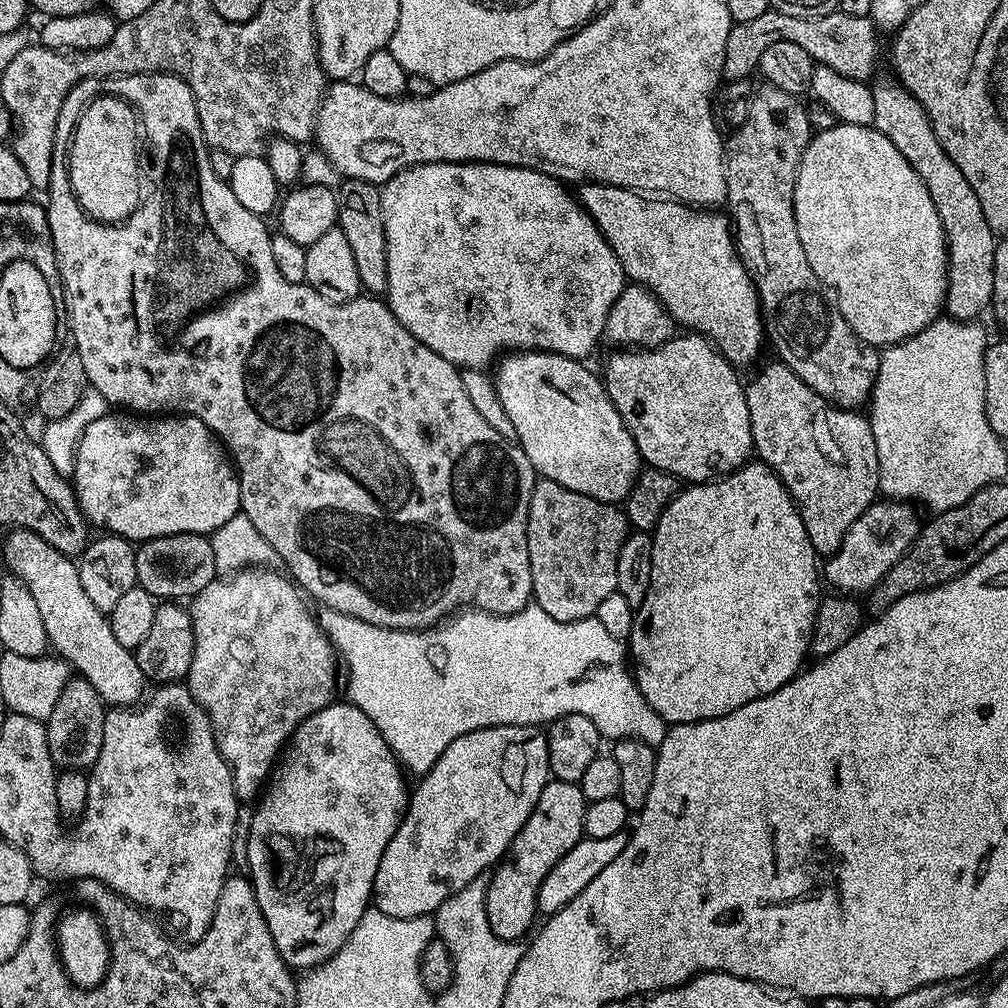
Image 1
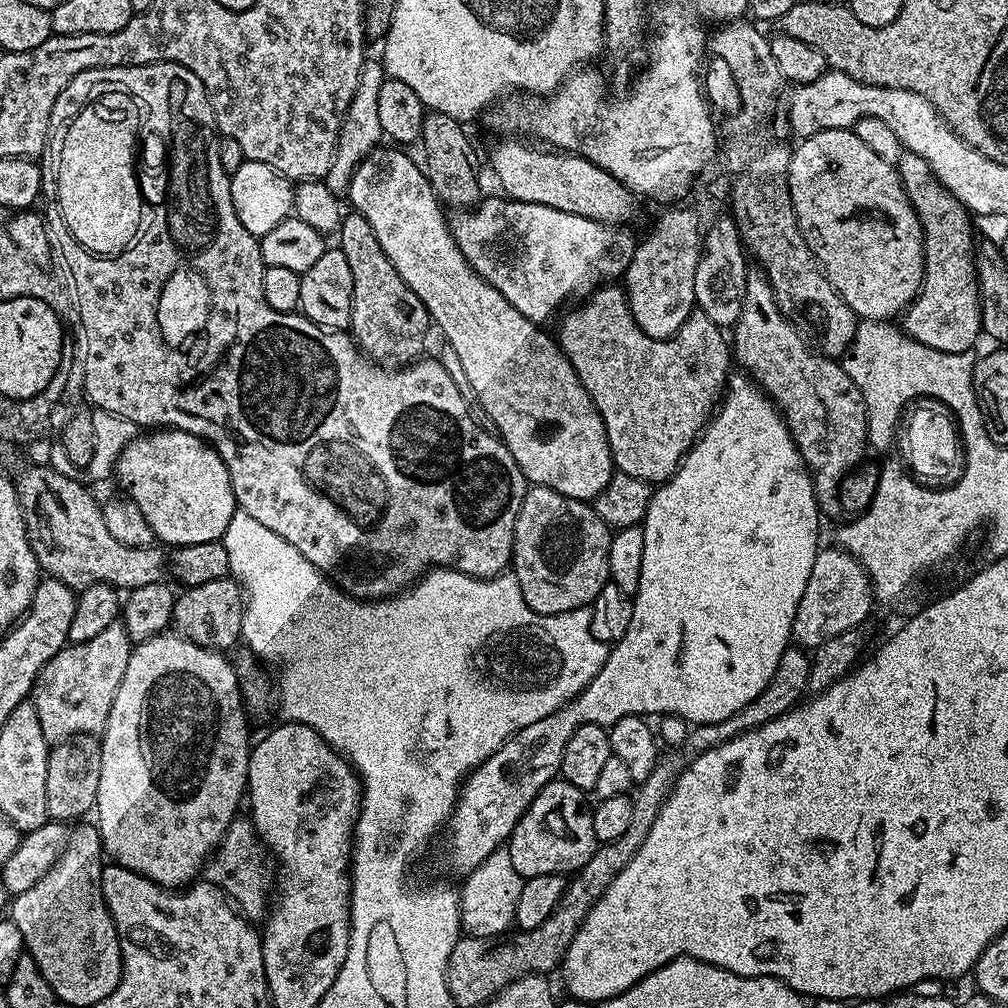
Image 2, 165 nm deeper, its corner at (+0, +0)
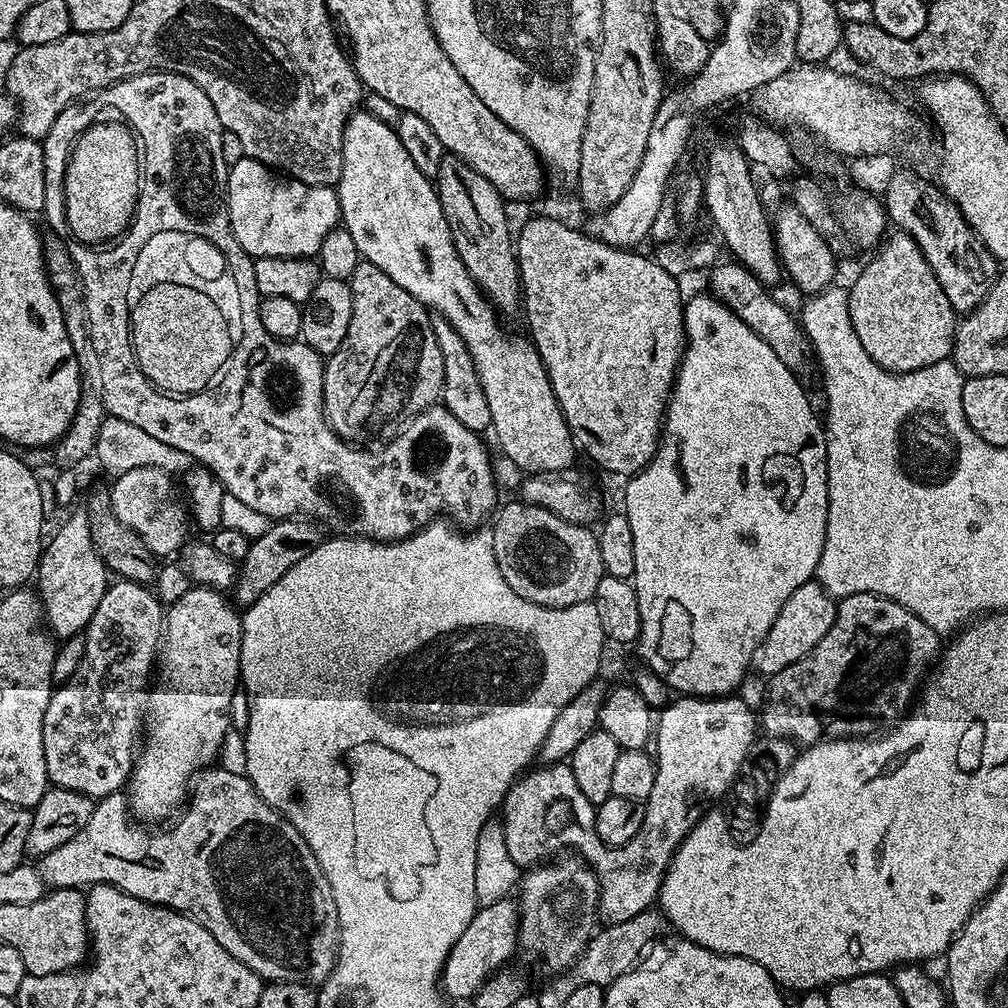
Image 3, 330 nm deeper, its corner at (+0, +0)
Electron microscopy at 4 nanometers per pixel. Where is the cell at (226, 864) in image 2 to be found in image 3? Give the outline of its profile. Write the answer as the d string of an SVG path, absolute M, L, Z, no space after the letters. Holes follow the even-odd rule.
M209 766L195 777L190 788L190 795L186 800L186 807L167 826L157 827L160 828L157 832L151 832L148 829L151 827L134 819L123 791L103 797L93 807L90 822L86 822L86 826L81 832L74 834L74 838L70 838L70 842L62 842L62 846L58 846L58 850L50 850L50 854L39 857L35 867L42 878L45 889L83 889L85 886L93 884L112 884L118 890L122 890L134 898L145 900L151 904L159 904L162 908L173 908L176 912L182 912L185 916L197 920L199 924L206 926L206 930L210 930L210 934L214 934L218 946L222 946L222 950L226 950L226 954L238 958L238 962L242 962L254 975L260 977L261 981L307 984L309 986L323 985L336 968L336 957L340 955L340 923L338 922L338 906L334 906L334 890L330 886L330 882L326 882L326 874L322 874L322 866L318 862L314 850L310 850L306 838L302 834L298 834L295 826L281 812L277 812L261 798L256 792L256 787L248 781L247 775L241 774L239 771L237 771L238 773L231 772L228 768L216 767Z

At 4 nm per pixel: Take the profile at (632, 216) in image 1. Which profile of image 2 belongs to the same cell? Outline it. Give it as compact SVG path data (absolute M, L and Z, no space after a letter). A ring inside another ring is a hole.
M504 138L501 144L492 148L492 172L500 179L500 184L504 187L503 195L509 200L554 206L558 210L566 210L566 214L578 214L582 218L617 226L627 225L628 219L636 212L637 197L629 192L625 184L618 182L618 178L614 178L606 170L602 170L602 166L581 156L574 156L571 152L549 150L520 138Z

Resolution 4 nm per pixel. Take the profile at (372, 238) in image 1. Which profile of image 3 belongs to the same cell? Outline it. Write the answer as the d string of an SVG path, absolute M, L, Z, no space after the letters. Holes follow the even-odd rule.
M361 259L360 264L354 266L354 274L347 282L354 298L354 314L350 318L350 330L346 330L346 338L342 338L342 346L338 346L333 356L327 357L322 398L324 417L341 440L360 442L363 436L372 436L395 420L411 420L441 399L444 391L442 350L438 350L438 338L434 338L429 309L406 294L406 290L402 290L402 286L398 286L390 274Z

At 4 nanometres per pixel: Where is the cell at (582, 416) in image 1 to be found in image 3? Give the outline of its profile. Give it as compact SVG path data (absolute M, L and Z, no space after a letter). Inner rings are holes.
M367 110L353 112L344 131L342 174L335 190L340 197L343 227L347 228L350 238L354 238L354 246L358 246L361 257L390 274L390 278L394 278L394 282L398 282L406 294L413 296L433 313L446 317L450 326L462 334L462 342L466 342L470 358L474 358L474 370L478 370L482 390L486 393L492 419L491 431L496 432L501 450L521 468L521 473L567 473L572 459L578 456L578 449L558 406L558 398L552 389L546 366L527 335L507 332L500 325L501 317L497 309L481 292L474 278L470 278L466 266L462 266L462 258L458 258L458 250L450 234L450 226L446 226L446 214L442 214L442 202L436 193L435 183L426 174L422 174L418 166L414 166L410 154L406 154L402 142L398 142L395 127L380 121Z

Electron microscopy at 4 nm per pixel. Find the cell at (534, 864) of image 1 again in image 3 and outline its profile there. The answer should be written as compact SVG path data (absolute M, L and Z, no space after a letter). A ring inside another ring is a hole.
M736 694L711 698L681 695L659 713L654 724L656 777L654 794L646 801L646 826L641 828L640 833L634 838L630 838L630 842L623 848L611 848L602 842L602 838L598 838L596 809L588 801L586 794L578 790L578 781L574 779L571 767L567 763L544 764L533 772L525 771L508 789L502 805L502 813L504 812L502 823L506 834L506 847L510 849L510 858L514 858L514 862L521 870L531 870L561 854L571 853L568 851L573 848L576 851L573 853L578 854L579 859L583 860L598 878L603 911L622 912L620 914L623 919L634 918L643 912L659 897L660 887L668 872L672 855L711 805L708 803L731 789L747 751L758 737L757 713L755 716L751 706L738 697Z

